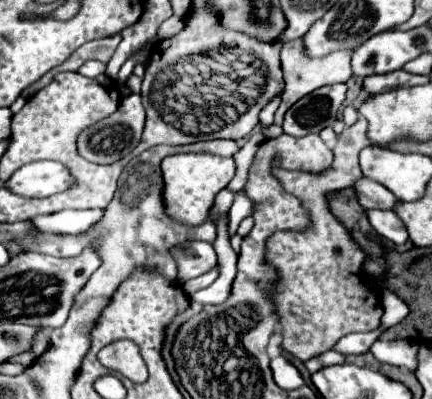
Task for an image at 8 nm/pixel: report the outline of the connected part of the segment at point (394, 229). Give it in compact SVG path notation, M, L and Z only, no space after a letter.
M371 209L371 211L367 211L367 215L369 215L369 221L371 221L373 229L381 237L385 237L385 239L389 239L397 245L403 245L407 241L407 229L405 229L403 221L399 221L399 217L395 217L393 211Z

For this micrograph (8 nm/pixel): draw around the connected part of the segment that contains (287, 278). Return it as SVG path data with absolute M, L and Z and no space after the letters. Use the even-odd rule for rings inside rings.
M359 117L359 121L351 127L347 127L339 137L337 137L337 145L333 149L335 153L335 161L333 167L325 173L303 173L303 171L279 171L279 179L283 183L283 187L297 195L305 207L311 211L311 221L313 225L307 231L279 231L275 233L269 241L267 241L267 261L271 265L275 265L279 269L279 287L275 291L275 307L277 313L281 317L281 331L285 335L283 339L283 349L289 351L291 355L299 357L301 361L307 361L311 357L319 357L325 351L331 351L335 347L335 343L355 331L375 331L381 325L381 317L383 317L383 305L379 301L379 297L375 299L373 295L373 287L371 283L363 281L363 263L367 259L367 253L355 245L355 241L351 241L351 235L347 233L347 229L343 229L343 225L335 219L335 215L331 213L329 205L327 205L327 195L333 191L341 191L345 187L353 187L359 179L363 179L363 173L359 169L359 153L362 148L372 145L367 138L367 119Z

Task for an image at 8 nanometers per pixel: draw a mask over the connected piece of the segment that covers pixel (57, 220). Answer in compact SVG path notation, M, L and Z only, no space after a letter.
M65 209L59 213L33 217L33 229L37 233L51 233L51 235L83 235L103 219L105 209L89 209L89 211L77 211L77 209Z

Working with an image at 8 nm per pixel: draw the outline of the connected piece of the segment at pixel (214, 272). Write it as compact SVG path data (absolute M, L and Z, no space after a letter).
M216 265L211 271L197 277L194 279L190 279L186 283L182 285L183 290L185 291L188 296L193 295L193 293L204 289L211 285L213 281L218 277L219 275L219 267Z

